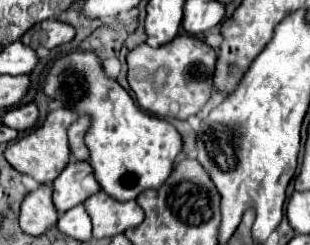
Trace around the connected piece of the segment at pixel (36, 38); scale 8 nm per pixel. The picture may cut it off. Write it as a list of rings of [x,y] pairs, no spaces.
[[[44,20],[26,32],[22,36],[22,42],[26,42],[32,48],[42,46],[42,48],[52,50],[56,46],[70,42],[74,36],[76,36],[76,30],[70,24],[60,22],[60,20]]]

